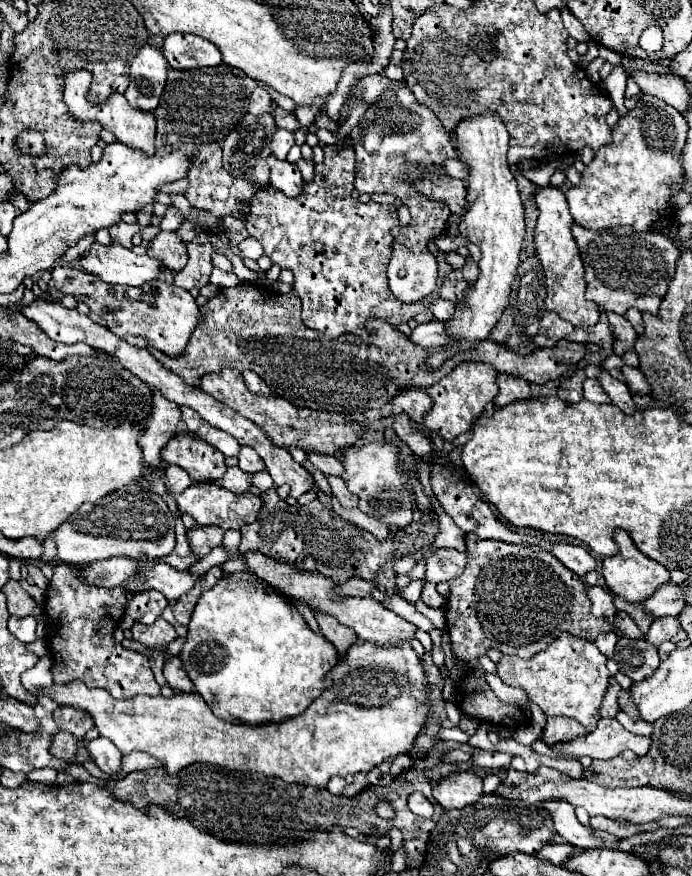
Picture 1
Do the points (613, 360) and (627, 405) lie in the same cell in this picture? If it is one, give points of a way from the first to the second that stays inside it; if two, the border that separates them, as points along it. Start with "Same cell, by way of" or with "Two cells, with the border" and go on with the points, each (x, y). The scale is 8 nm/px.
Two cells, with the border (604, 369), (607, 370), (607, 372), (609, 372), (609, 374), (611, 374), (613, 378), (617, 378), (617, 380), (624, 380)

